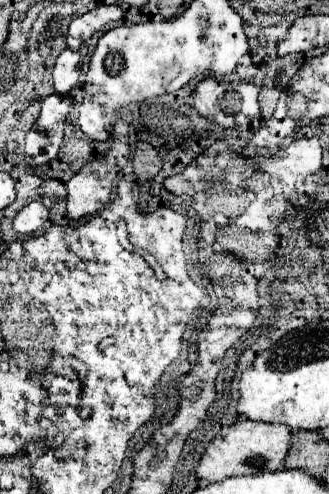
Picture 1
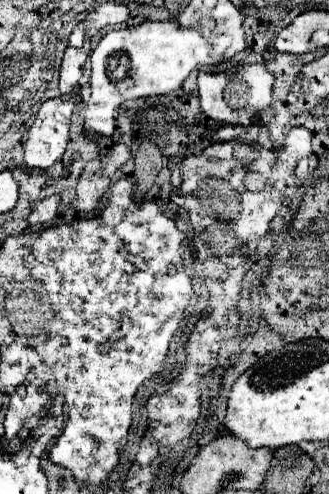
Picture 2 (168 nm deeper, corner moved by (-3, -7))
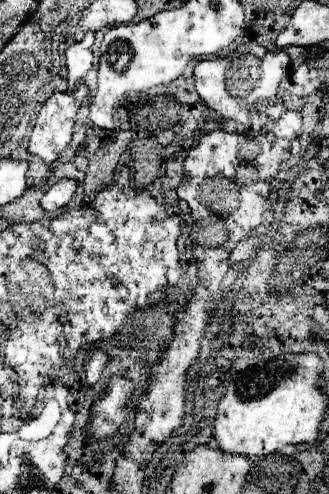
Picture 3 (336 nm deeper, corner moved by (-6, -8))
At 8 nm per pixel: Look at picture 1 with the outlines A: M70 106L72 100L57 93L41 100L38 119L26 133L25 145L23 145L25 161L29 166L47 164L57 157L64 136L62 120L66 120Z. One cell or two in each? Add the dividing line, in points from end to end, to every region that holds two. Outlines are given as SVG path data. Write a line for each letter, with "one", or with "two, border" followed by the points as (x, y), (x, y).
A: one

